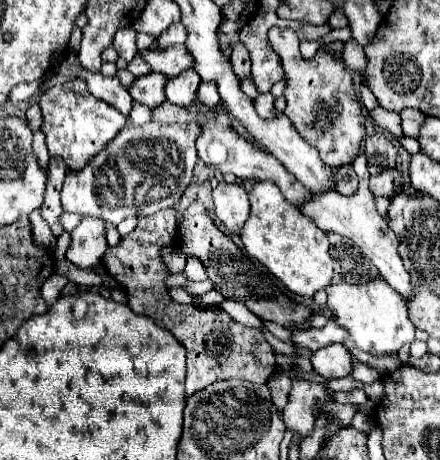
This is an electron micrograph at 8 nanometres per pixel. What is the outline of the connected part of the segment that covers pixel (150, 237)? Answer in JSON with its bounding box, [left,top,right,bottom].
[103,208,277,396]

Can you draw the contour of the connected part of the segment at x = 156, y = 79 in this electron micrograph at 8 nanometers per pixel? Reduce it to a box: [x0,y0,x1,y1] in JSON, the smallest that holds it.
[129,72,167,108]

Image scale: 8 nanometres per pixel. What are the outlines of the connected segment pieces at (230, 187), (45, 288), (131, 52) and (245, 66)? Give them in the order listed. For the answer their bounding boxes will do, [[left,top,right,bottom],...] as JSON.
[[213,182,249,234],[41,274,69,306],[113,28,137,62],[231,42,249,78]]

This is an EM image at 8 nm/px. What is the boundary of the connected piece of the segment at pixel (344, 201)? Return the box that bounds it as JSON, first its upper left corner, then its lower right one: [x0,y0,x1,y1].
[299,154,413,298]

